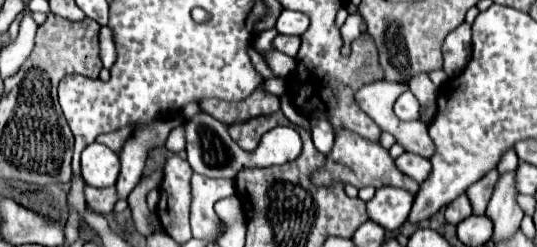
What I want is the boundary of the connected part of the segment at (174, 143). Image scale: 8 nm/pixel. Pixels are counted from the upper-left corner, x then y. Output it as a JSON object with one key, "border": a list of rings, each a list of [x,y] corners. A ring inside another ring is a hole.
{"border":[[[177,126],[175,130],[171,130],[165,148],[171,150],[171,152],[175,152],[175,154],[185,148],[185,136],[183,136],[183,128],[181,128],[181,126]]]}

